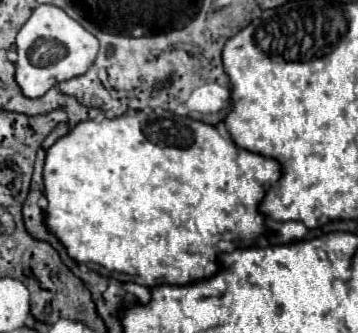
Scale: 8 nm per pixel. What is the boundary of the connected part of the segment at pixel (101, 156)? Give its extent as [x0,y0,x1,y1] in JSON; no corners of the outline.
[43,110,281,288]

